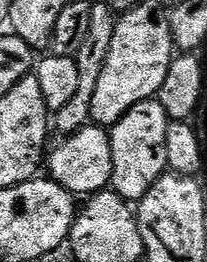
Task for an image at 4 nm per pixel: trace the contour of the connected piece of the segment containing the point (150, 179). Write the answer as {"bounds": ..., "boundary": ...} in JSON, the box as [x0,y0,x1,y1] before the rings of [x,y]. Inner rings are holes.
{"bounds":[111,98,171,202],"boundary":[[[156,98],[139,102],[139,106],[131,106],[119,122],[112,125],[111,162],[113,163],[112,191],[117,192],[130,202],[136,202],[145,197],[147,190],[155,186],[159,177],[166,175],[167,162],[167,126],[171,123],[167,110]]]}

